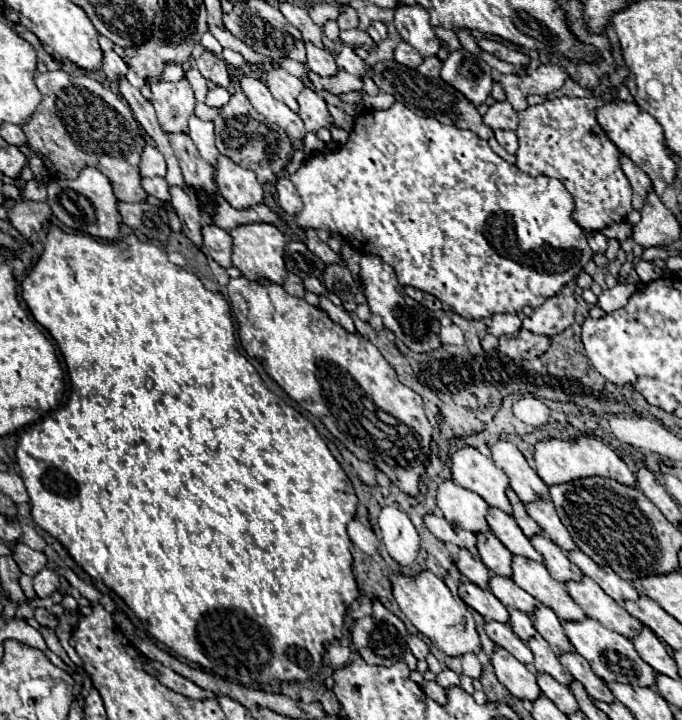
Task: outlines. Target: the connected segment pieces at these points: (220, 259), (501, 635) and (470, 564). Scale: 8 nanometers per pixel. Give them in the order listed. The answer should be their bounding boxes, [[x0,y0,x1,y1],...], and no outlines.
[[202,224,232,268],[484,622,532,664],[456,548,490,588]]

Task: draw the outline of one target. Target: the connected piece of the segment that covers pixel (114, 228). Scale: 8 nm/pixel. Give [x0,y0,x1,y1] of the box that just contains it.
[48,168,120,240]

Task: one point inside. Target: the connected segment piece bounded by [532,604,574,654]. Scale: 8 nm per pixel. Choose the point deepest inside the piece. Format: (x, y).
(546, 622)

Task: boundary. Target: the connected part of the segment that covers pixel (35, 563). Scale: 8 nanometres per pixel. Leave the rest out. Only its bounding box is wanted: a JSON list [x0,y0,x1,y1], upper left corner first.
[12,542,46,576]

